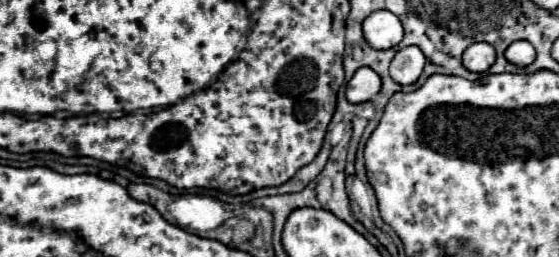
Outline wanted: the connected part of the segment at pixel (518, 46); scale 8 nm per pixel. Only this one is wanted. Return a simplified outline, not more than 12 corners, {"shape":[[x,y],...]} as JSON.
{"shape":[[514,41],[506,59],[518,67],[528,67],[536,51],[528,41]]}

